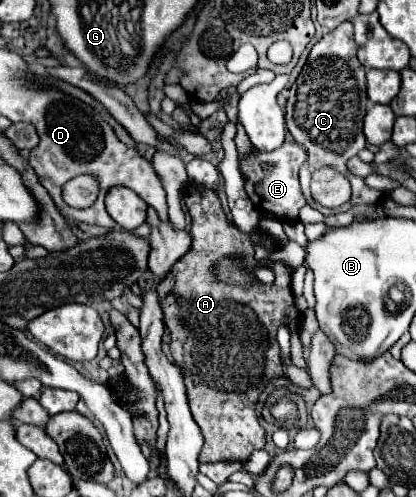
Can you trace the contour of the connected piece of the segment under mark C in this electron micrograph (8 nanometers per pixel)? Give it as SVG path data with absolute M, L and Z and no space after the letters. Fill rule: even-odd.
M351 22L341 24L341 28L335 28L333 32L325 34L309 52L307 64L299 72L295 84L291 86L291 104L287 104L285 120L291 136L299 146L307 150L307 162L299 170L299 180L303 194L307 198L307 204L317 208L323 214L335 214L335 210L319 206L309 192L311 174L319 168L331 166L345 174L351 182L353 196L349 200L349 206L355 204L379 204L383 202L383 192L373 190L365 184L365 180L349 174L345 162L355 156L361 148L365 148L365 136L363 136L363 116L367 112L367 92L365 92L365 68L357 62L357 44L353 40L353 26Z

